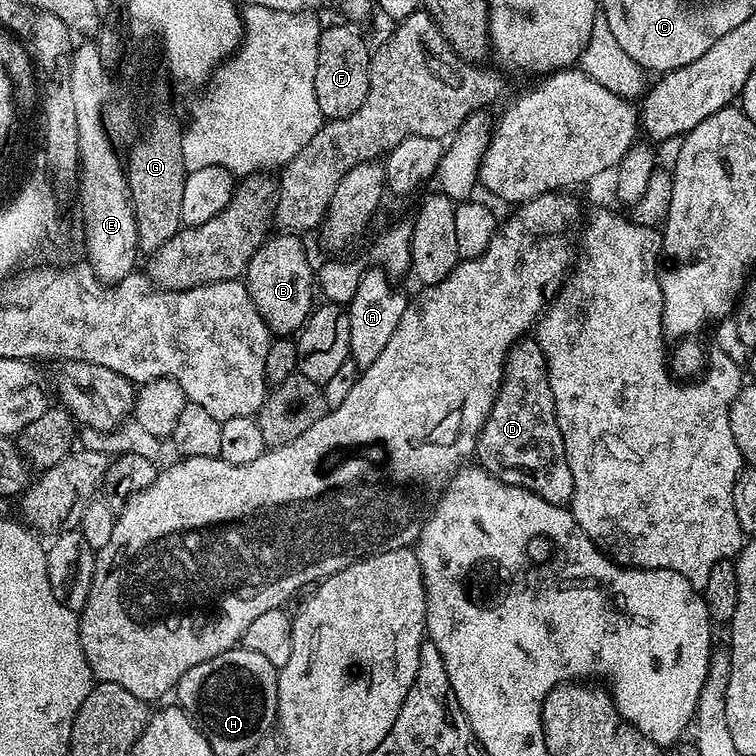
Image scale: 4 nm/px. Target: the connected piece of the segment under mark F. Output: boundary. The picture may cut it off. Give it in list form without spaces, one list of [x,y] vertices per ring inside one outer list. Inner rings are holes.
[[[332,24],[323,29],[318,42],[318,66],[314,74],[314,94],[318,94],[318,110],[328,120],[350,118],[362,102],[366,102],[366,90],[370,90],[368,58],[370,47],[355,32],[353,25]]]

